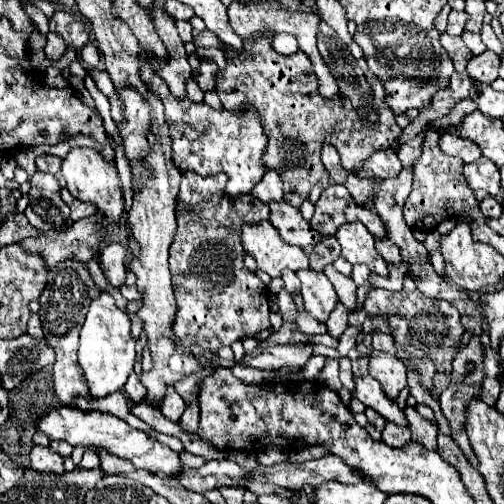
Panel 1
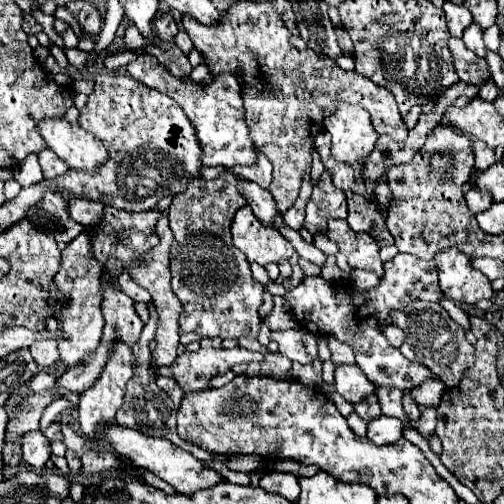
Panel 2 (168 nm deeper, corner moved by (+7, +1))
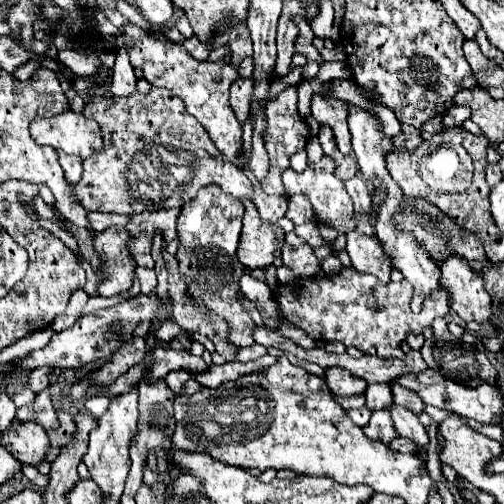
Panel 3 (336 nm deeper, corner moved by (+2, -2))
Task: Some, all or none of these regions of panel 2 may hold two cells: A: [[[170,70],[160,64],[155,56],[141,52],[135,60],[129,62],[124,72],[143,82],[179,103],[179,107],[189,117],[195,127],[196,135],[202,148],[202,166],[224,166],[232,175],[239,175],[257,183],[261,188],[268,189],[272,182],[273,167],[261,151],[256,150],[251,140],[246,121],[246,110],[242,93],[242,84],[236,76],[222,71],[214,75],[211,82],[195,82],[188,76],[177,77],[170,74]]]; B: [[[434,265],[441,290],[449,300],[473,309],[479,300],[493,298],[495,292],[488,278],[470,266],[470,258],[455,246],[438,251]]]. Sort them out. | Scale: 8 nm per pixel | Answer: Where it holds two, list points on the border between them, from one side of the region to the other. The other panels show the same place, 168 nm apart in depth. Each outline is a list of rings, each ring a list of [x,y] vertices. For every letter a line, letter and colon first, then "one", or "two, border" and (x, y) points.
A: two, border (256, 150), (254, 161), (251, 164), (233, 165), (229, 169)
B: one

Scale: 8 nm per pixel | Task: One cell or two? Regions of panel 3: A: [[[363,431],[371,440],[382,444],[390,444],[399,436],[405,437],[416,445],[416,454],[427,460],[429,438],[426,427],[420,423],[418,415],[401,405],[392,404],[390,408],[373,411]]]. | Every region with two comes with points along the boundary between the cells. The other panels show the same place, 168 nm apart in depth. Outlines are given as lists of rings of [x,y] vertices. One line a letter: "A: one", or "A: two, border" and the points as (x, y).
A: two, border (389, 408), (389, 415), (394, 430), (399, 435)

